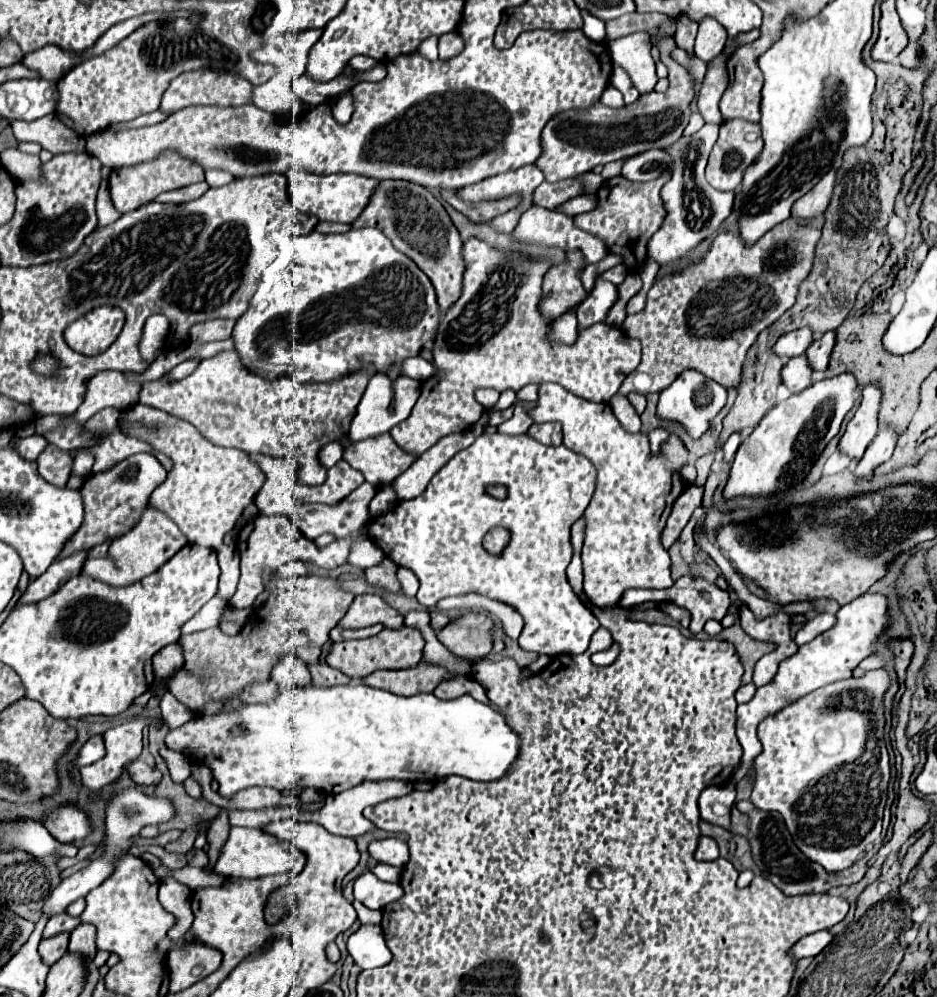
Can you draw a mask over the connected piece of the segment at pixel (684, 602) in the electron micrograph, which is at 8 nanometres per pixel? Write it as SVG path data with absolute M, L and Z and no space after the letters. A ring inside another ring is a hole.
M681 577L677 579L669 589L659 589L659 591L645 591L645 589L629 589L623 593L621 601L619 601L619 607L633 607L633 605L639 605L639 603L645 603L645 601L657 601L657 603L675 603L679 607L687 607L687 611L691 613L691 625L689 625L689 631L695 635L703 629L705 621L709 619L715 619L715 621L721 621L727 613L727 593L721 591L717 585L713 583L707 583L705 579L701 577Z

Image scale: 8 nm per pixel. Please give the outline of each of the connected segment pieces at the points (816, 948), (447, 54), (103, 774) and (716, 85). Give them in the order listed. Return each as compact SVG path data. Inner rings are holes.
M823 930L821 933L813 933L799 939L793 947L795 947L795 953L793 953L793 947L789 949L791 957L795 959L801 959L801 957L815 957L817 953L823 951L823 949L833 940L833 935L828 930Z
M455 31L453 33L447 33L447 35L441 35L439 37L439 59L445 61L445 59L455 57L459 51L464 49L464 46L462 37L457 35Z
M133 719L129 723L123 723L123 725L117 725L117 727L111 727L109 731L105 731L105 757L95 761L93 765L87 765L87 767L81 767L81 779L83 779L83 785L87 789L93 789L93 791L99 791L101 787L113 783L121 773L123 769L135 761L141 751L143 751L143 737L141 737L141 729L149 723L155 723L155 721L149 721L149 719Z
M719 53L711 63L707 63L707 73L703 79L703 85L697 95L697 107L705 123L721 123L721 111L719 111L719 99L723 91L727 89L727 55Z

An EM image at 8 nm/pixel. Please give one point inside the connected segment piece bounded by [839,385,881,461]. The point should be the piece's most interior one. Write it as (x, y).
(862, 428)

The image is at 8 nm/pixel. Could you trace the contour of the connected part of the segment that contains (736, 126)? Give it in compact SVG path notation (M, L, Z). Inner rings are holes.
M733 119L733 121L723 123L719 131L719 139L709 155L709 163L705 171L709 185L719 191L735 191L741 183L743 171L753 163L753 159L759 155L761 149L763 149L763 139L761 139L761 129L757 123L749 123L743 119Z

